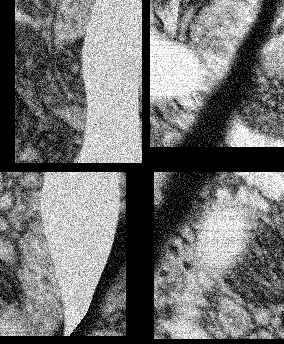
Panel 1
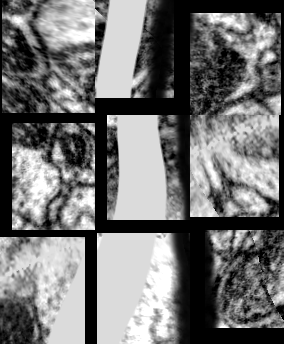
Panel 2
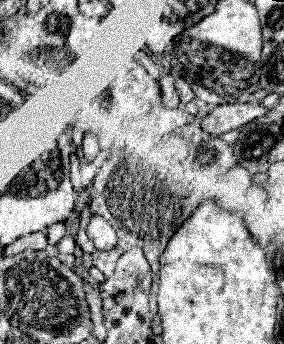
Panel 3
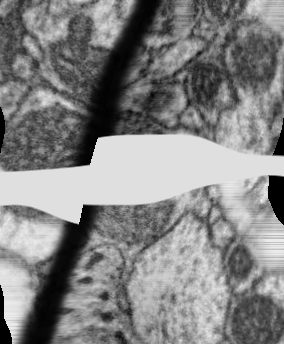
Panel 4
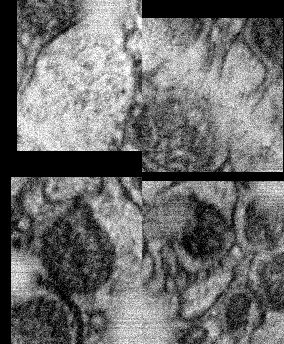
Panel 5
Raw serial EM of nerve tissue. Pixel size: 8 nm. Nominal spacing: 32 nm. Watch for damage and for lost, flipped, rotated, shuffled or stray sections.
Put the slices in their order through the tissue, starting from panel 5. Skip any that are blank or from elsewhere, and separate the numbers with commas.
5, 2, 4, 1, 3

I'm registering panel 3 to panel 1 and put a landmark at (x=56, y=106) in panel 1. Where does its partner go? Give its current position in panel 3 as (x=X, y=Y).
(x=254, y=108)

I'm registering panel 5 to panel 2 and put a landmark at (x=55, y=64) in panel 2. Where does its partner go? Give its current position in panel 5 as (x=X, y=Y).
(x=231, y=234)

